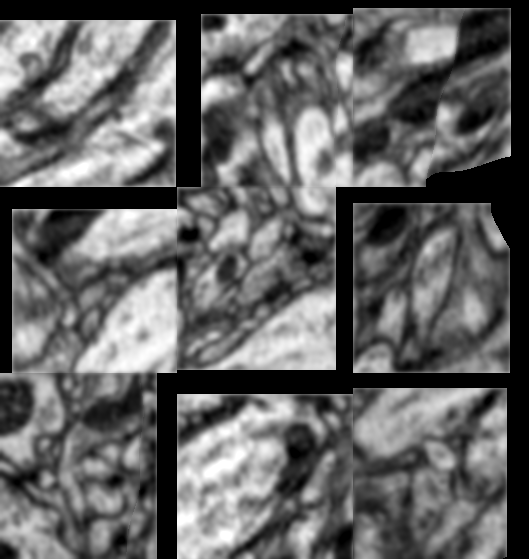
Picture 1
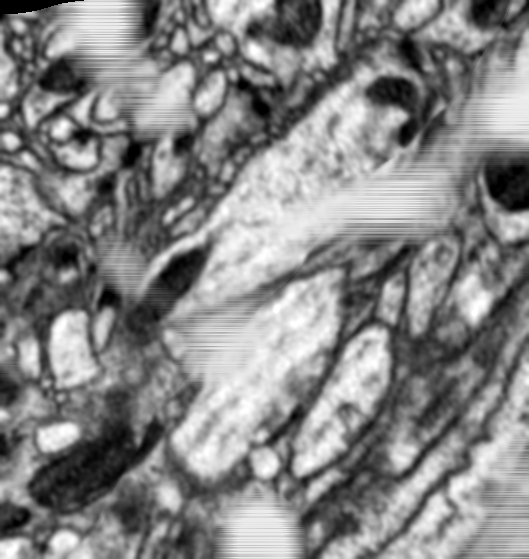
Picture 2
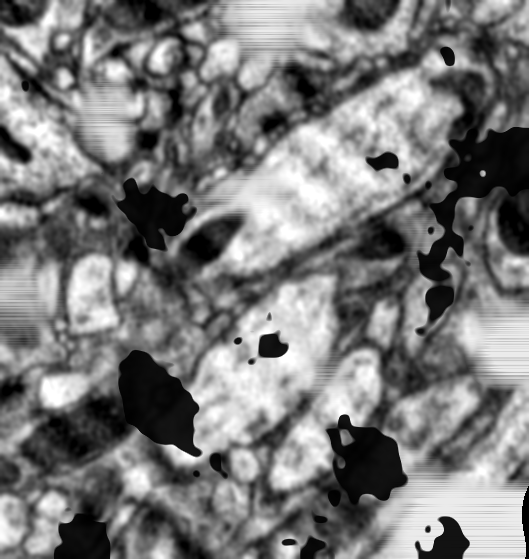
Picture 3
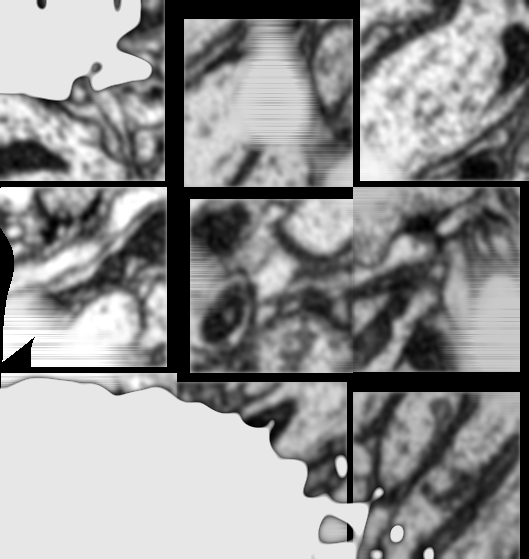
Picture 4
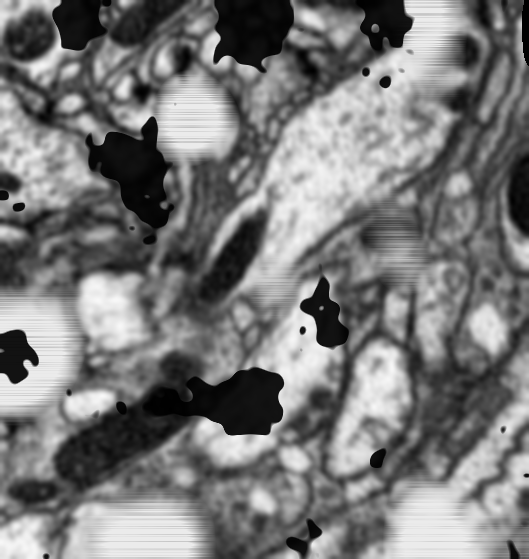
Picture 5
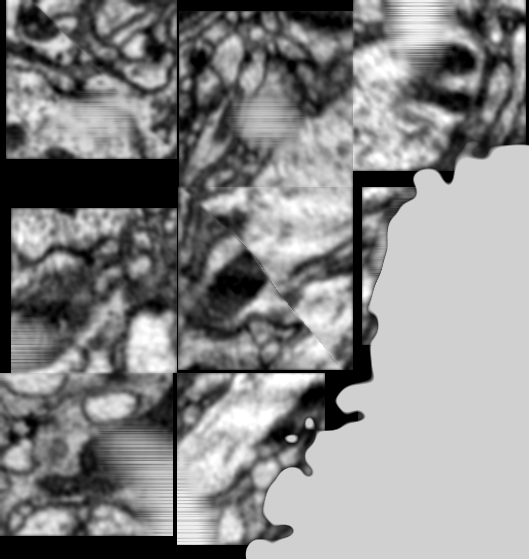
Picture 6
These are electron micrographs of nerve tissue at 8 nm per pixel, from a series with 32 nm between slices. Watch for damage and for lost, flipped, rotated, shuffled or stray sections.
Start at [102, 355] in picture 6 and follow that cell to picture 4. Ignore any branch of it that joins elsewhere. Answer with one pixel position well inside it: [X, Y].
[457, 291]

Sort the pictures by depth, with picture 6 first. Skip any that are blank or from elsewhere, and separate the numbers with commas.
6, 5, 2, 3, 1, 4

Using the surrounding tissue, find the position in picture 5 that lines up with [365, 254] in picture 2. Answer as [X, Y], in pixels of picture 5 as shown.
[368, 252]

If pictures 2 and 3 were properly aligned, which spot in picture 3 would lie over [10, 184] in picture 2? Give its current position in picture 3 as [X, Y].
[55, 124]

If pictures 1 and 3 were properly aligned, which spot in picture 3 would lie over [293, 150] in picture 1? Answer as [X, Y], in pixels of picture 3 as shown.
[67, 283]

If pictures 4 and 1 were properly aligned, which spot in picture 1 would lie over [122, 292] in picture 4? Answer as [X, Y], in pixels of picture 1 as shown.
[386, 160]

